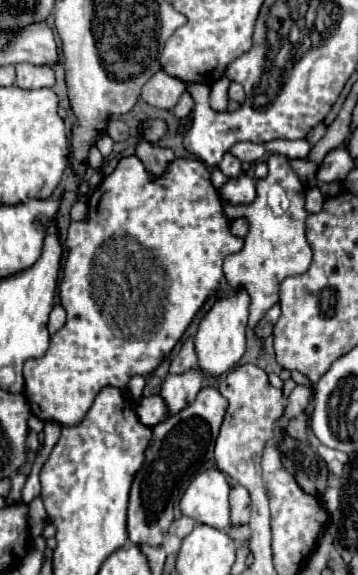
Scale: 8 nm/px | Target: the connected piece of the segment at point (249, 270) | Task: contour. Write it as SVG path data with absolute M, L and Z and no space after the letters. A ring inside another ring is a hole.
M271 154L267 160L269 174L265 178L257 178L257 198L249 206L231 206L223 202L223 212L227 218L245 218L249 224L249 232L245 236L245 244L241 252L229 254L223 262L223 272L231 284L233 290L237 286L245 286L251 296L249 306L249 328L255 328L255 324L263 318L263 314L279 302L279 284L287 276L301 274L311 264L311 248L305 240L305 188L291 168L291 160L283 154ZM271 186L281 186L287 196L287 204L283 206L283 214L275 214L269 206L269 190Z

